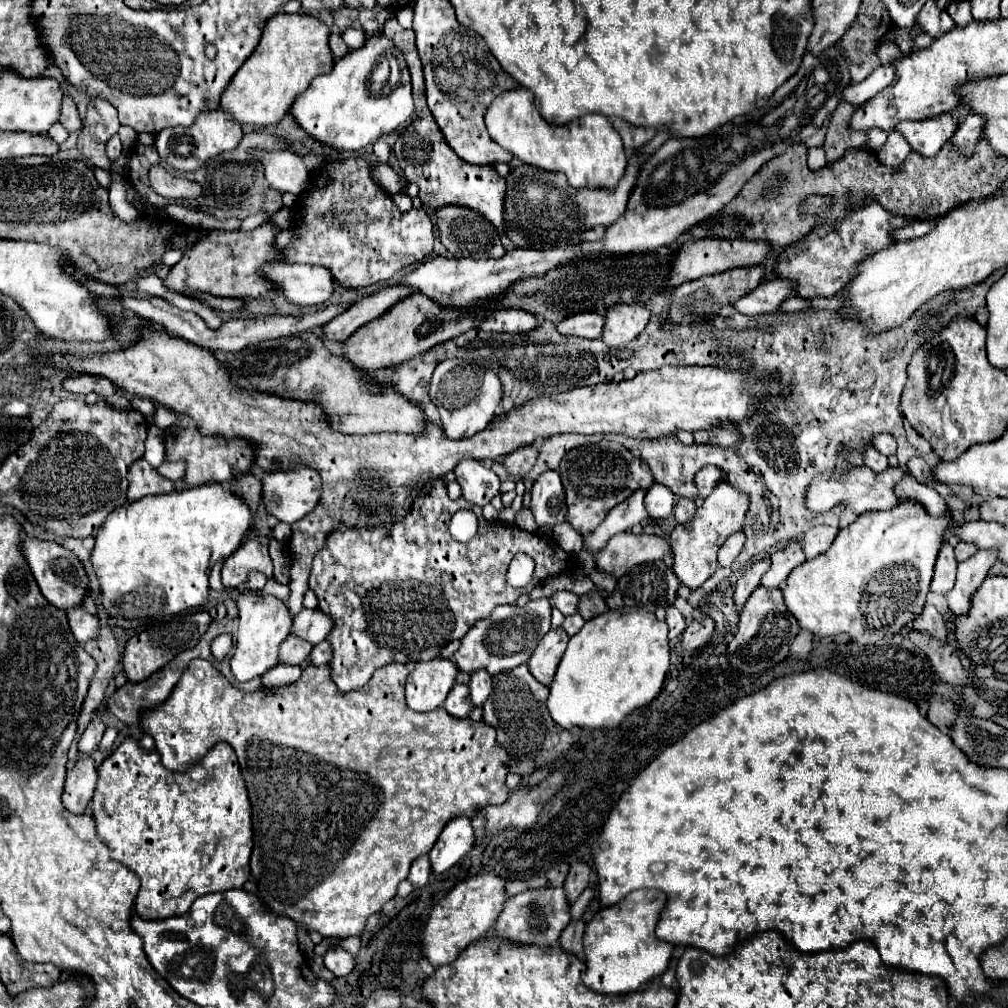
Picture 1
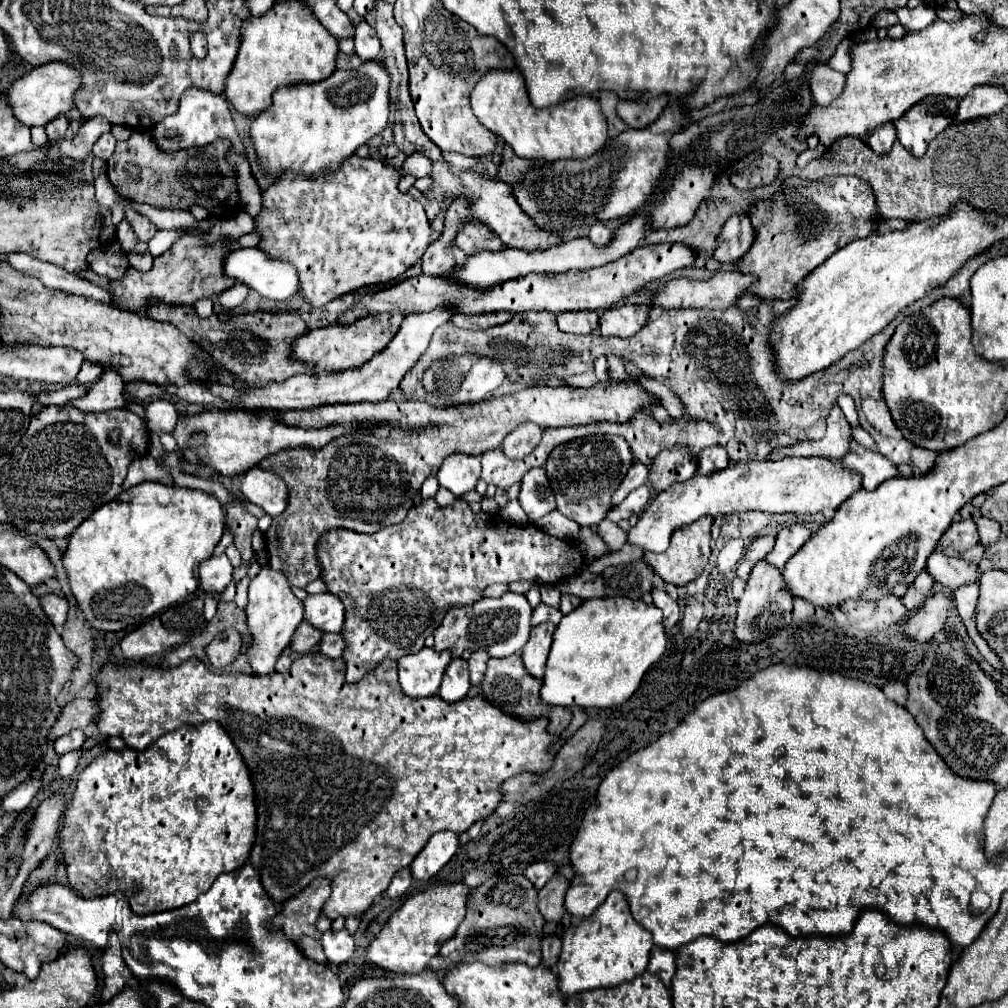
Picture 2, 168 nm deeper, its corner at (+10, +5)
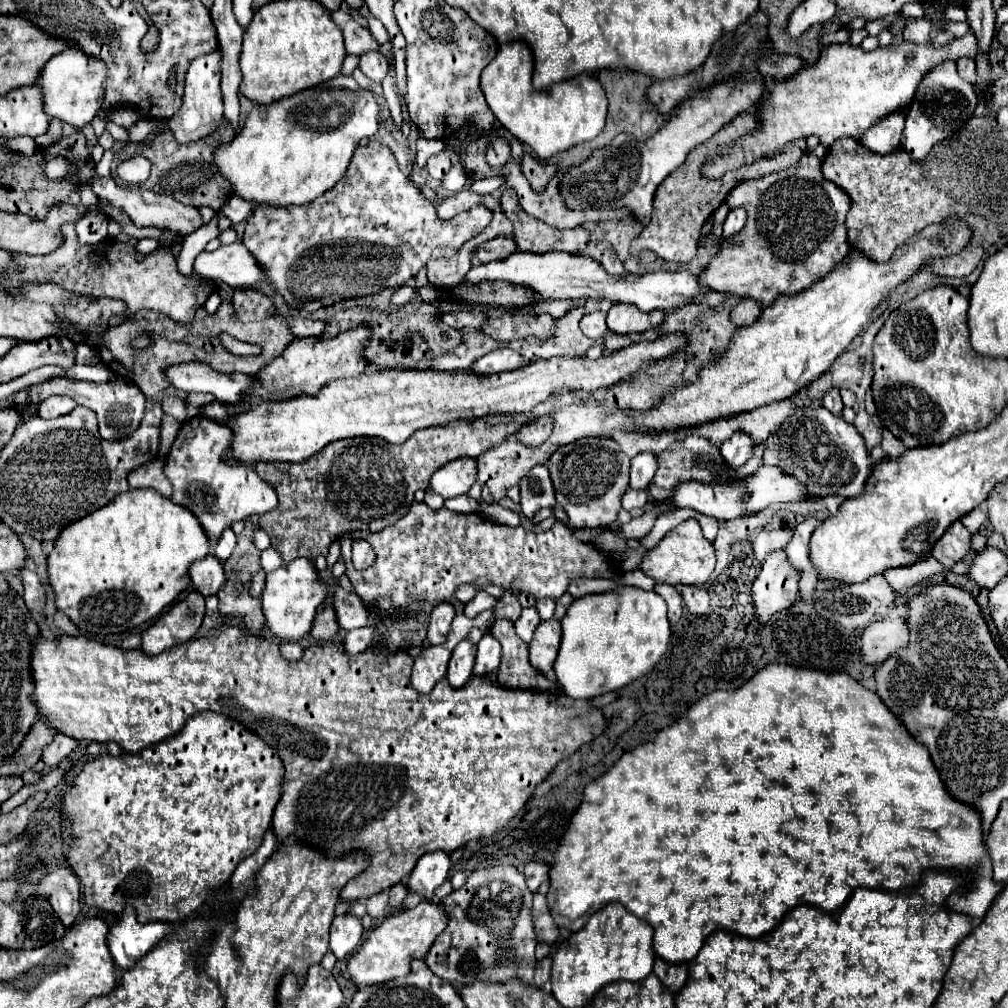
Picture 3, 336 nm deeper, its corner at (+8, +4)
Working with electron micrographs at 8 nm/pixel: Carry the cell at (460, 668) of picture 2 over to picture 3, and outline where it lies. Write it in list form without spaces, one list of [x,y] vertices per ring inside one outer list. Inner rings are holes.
[[[464,639],[452,651],[452,659],[448,663],[446,679],[450,681],[452,687],[460,689],[460,687],[464,687],[470,681],[472,667],[474,667],[474,645],[468,639]]]

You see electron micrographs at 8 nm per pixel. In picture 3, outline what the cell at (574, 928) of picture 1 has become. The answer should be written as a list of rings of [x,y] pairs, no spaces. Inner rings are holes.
[[[544,957],[542,961],[536,963],[536,975],[534,975],[534,985],[536,987],[546,987],[546,983],[550,981],[550,967],[552,967],[550,957]]]

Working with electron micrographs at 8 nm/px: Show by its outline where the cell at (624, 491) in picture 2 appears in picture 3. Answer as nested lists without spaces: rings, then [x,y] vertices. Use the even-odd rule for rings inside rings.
[[[650,451],[638,453],[632,459],[632,469],[630,469],[630,489],[646,489],[650,479],[654,477],[654,471],[658,469],[656,455]]]

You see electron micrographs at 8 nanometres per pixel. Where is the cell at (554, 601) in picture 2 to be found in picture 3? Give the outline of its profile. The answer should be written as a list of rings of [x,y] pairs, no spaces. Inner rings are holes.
[[[548,597],[538,599],[538,601],[536,601],[536,609],[538,609],[540,617],[546,621],[546,619],[550,619],[550,617],[552,617],[552,611],[554,611],[554,601],[552,601],[552,599],[548,599]]]

